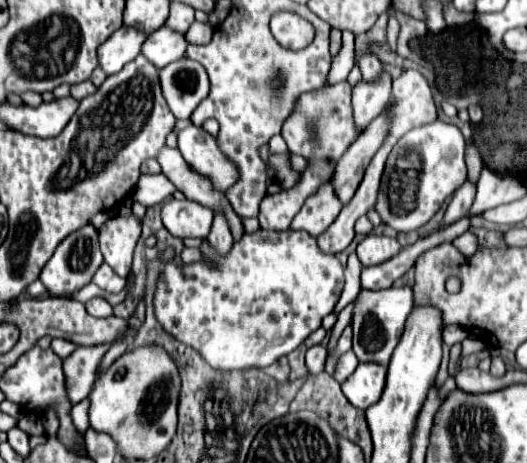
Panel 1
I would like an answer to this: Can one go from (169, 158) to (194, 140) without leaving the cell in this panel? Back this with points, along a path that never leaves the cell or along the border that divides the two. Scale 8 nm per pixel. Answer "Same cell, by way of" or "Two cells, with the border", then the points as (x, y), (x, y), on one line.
Two cells, with the border (177, 148), (190, 167), (210, 178), (214, 187), (225, 192)

